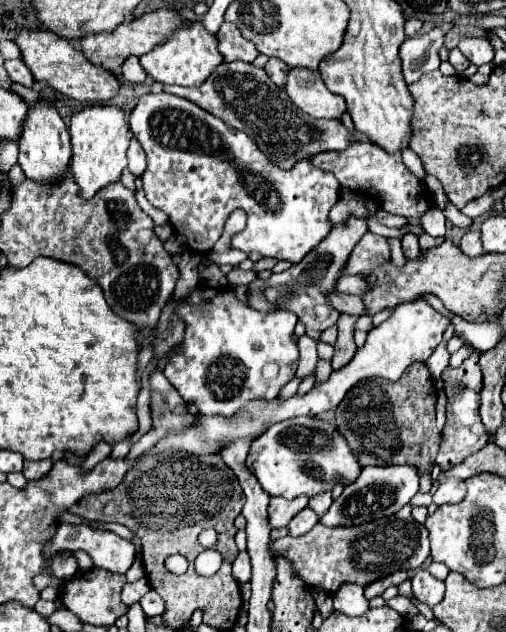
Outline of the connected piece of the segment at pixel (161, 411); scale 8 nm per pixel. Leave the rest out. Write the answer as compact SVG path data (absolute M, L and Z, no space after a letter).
M155 366L153 372L149 374L149 384L151 384L151 418L153 418L153 424L151 424L149 432L145 432L133 444L131 452L127 454L129 458L135 458L141 452L145 452L147 448L151 448L167 432L179 432L179 430L187 428L189 424L193 424L193 416L187 412L187 404L177 394L177 390L169 384L169 380L165 380L159 366Z

